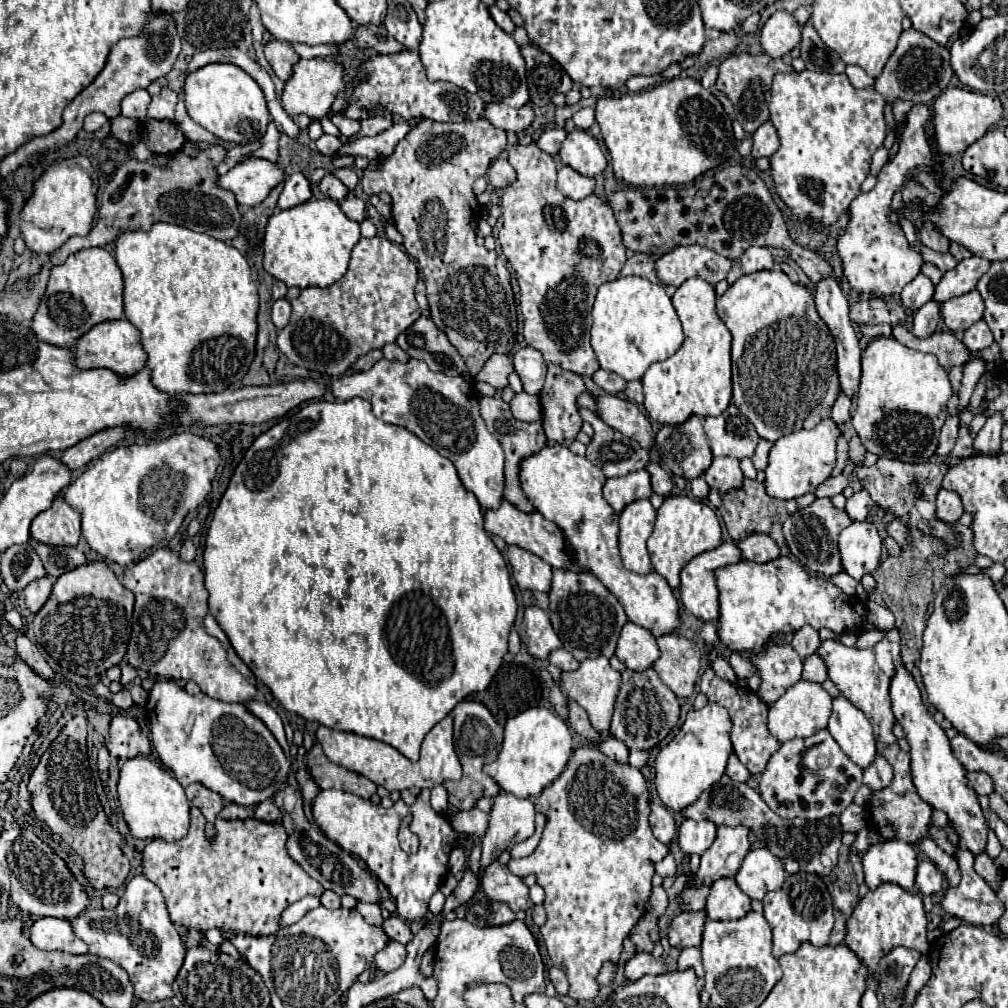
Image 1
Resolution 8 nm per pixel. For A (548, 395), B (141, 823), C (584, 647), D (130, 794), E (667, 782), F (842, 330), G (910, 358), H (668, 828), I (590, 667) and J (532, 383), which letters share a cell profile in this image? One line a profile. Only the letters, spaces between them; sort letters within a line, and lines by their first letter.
A
B D
C
E
F
G
H
I
J

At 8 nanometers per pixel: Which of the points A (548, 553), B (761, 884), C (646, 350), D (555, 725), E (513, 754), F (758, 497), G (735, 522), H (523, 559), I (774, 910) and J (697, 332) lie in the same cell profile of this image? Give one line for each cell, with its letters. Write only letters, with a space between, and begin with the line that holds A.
A
B
C
D E
F G
H
I
J

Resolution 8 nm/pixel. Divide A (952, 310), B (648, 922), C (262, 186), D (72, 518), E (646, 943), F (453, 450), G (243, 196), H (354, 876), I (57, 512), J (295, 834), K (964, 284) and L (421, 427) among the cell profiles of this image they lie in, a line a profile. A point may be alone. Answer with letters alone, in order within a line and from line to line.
A
B E
C G
D I
F L
H J
K

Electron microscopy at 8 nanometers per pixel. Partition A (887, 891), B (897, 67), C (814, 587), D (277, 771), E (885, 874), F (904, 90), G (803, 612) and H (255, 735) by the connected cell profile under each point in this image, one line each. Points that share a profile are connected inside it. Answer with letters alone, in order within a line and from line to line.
A
B F
C G
D H
E

